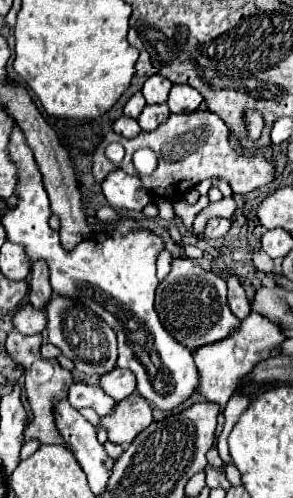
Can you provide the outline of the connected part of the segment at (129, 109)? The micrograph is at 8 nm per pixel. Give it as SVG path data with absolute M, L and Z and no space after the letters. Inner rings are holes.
M139 91L139 93L135 93L135 95L127 101L127 105L125 105L125 115L127 115L127 117L139 117L139 113L143 111L145 105L147 105L147 103L145 103L145 97L143 97L143 93Z

